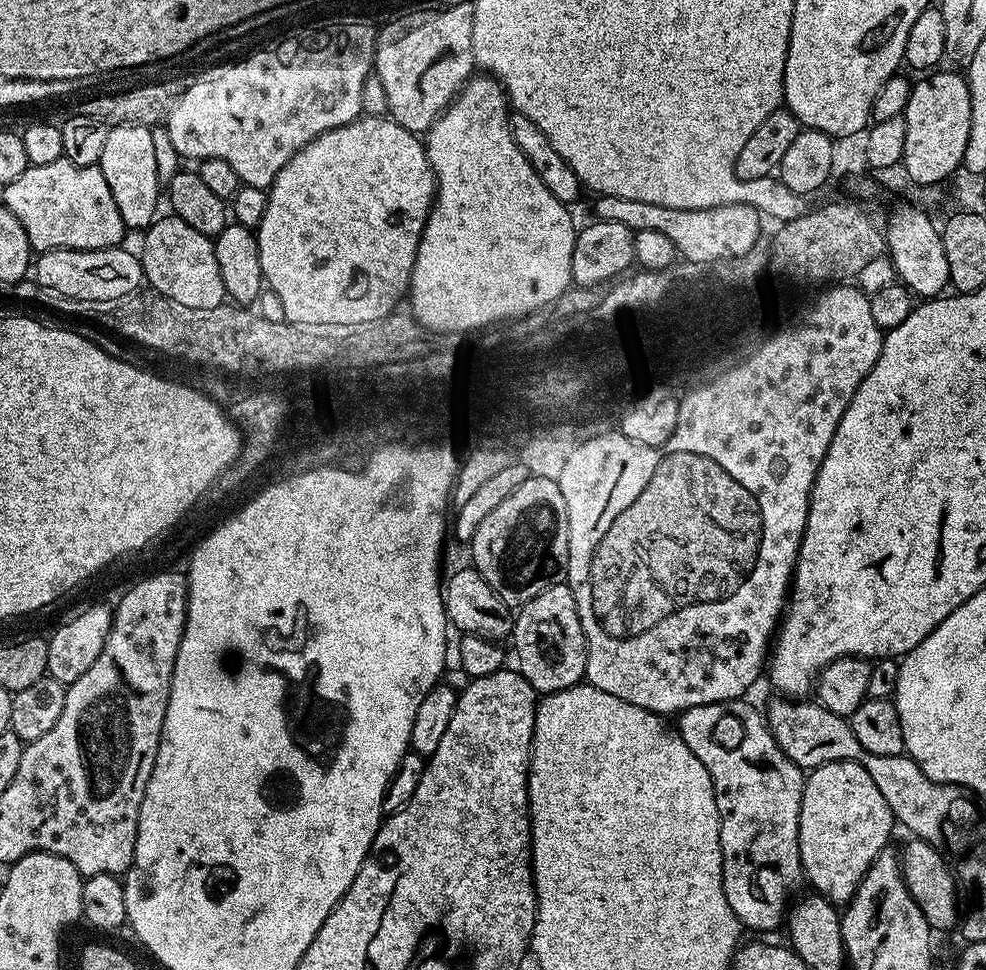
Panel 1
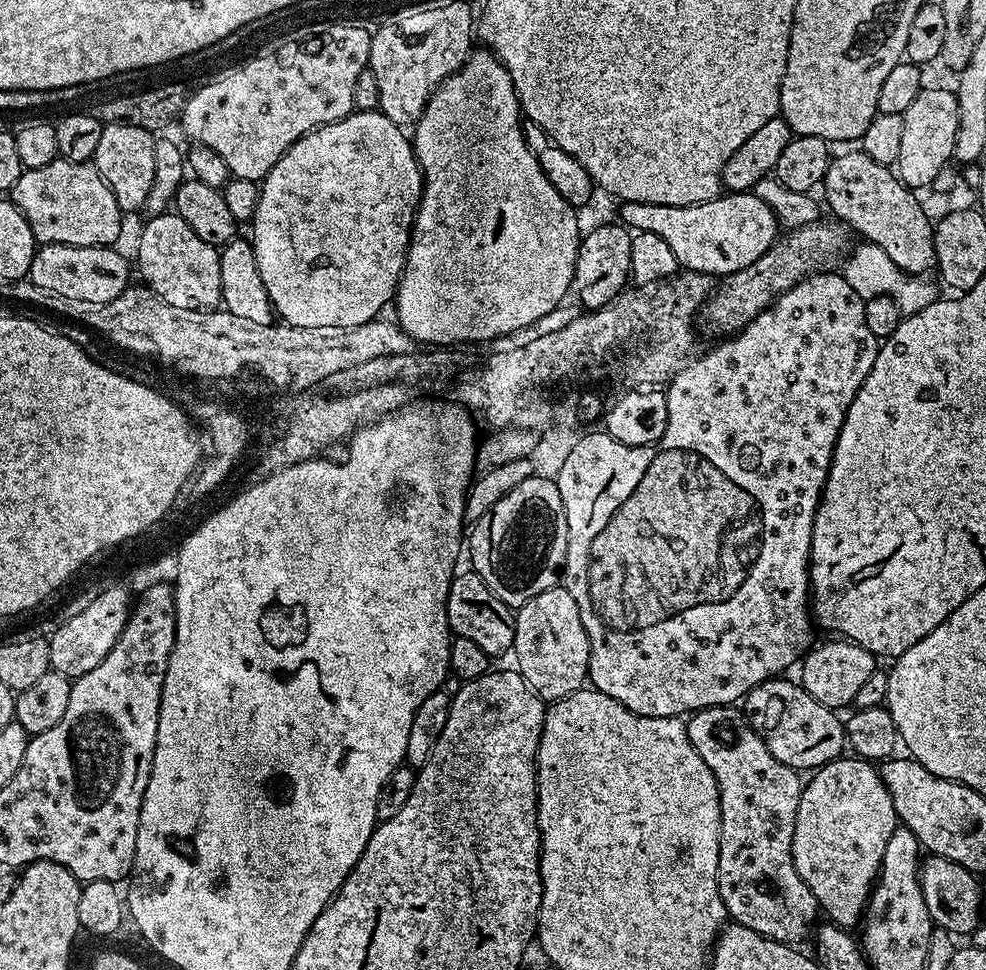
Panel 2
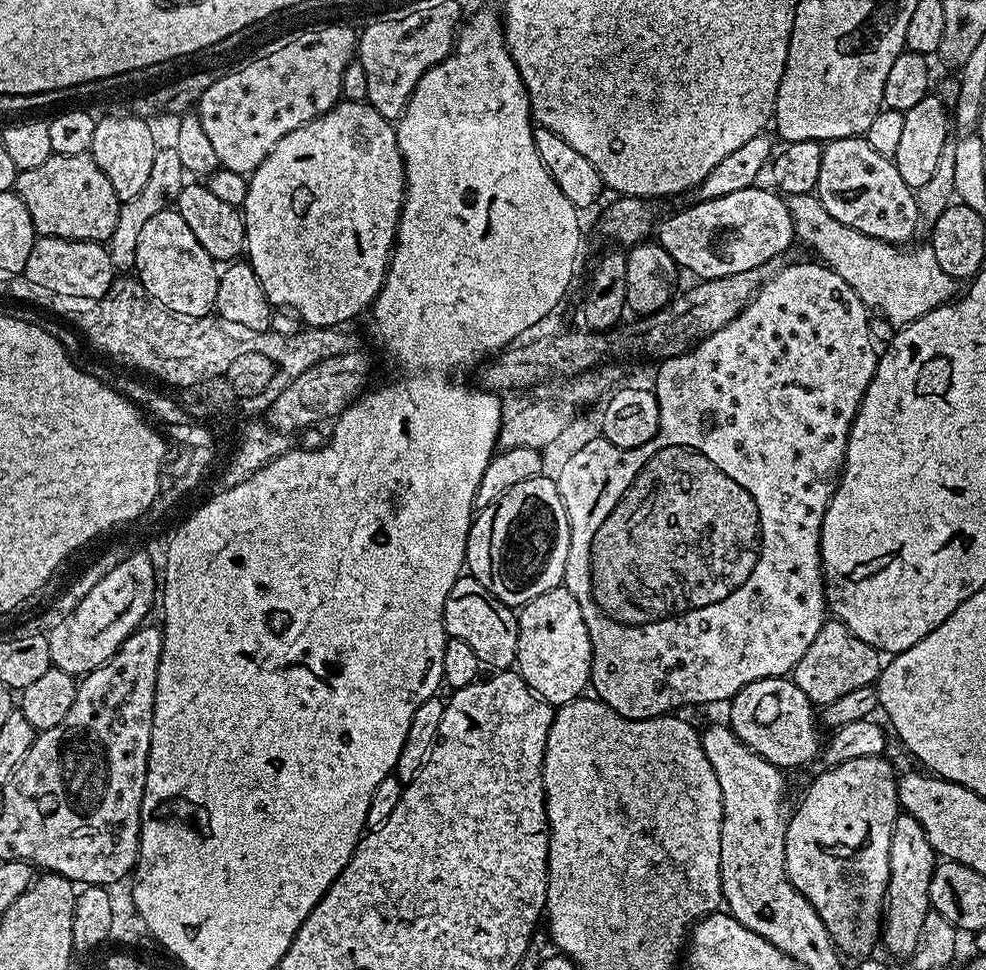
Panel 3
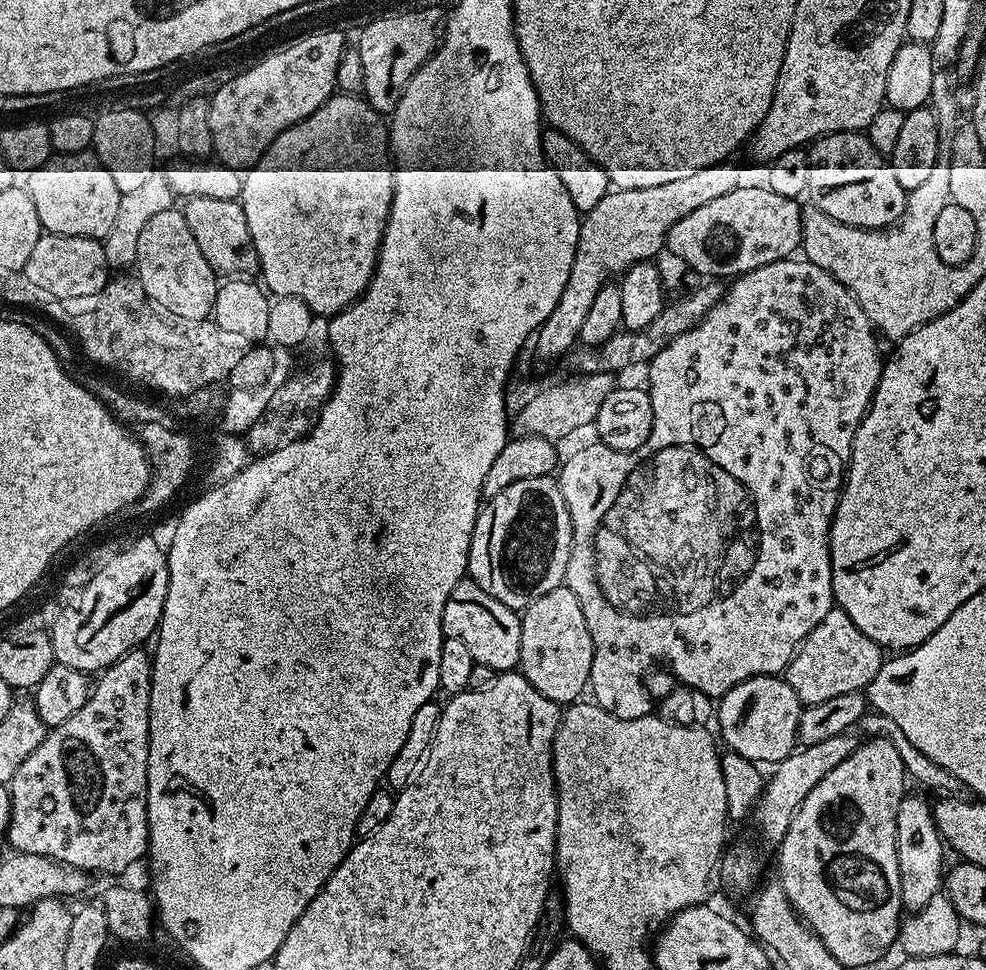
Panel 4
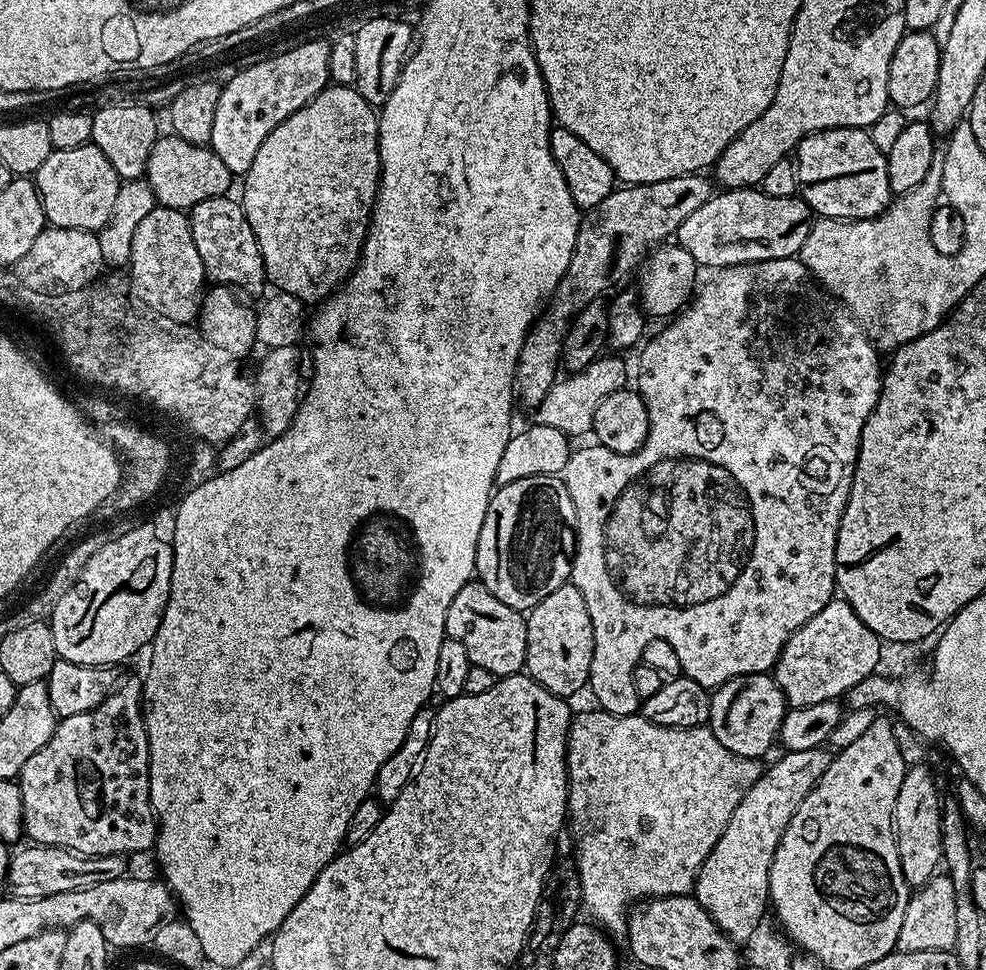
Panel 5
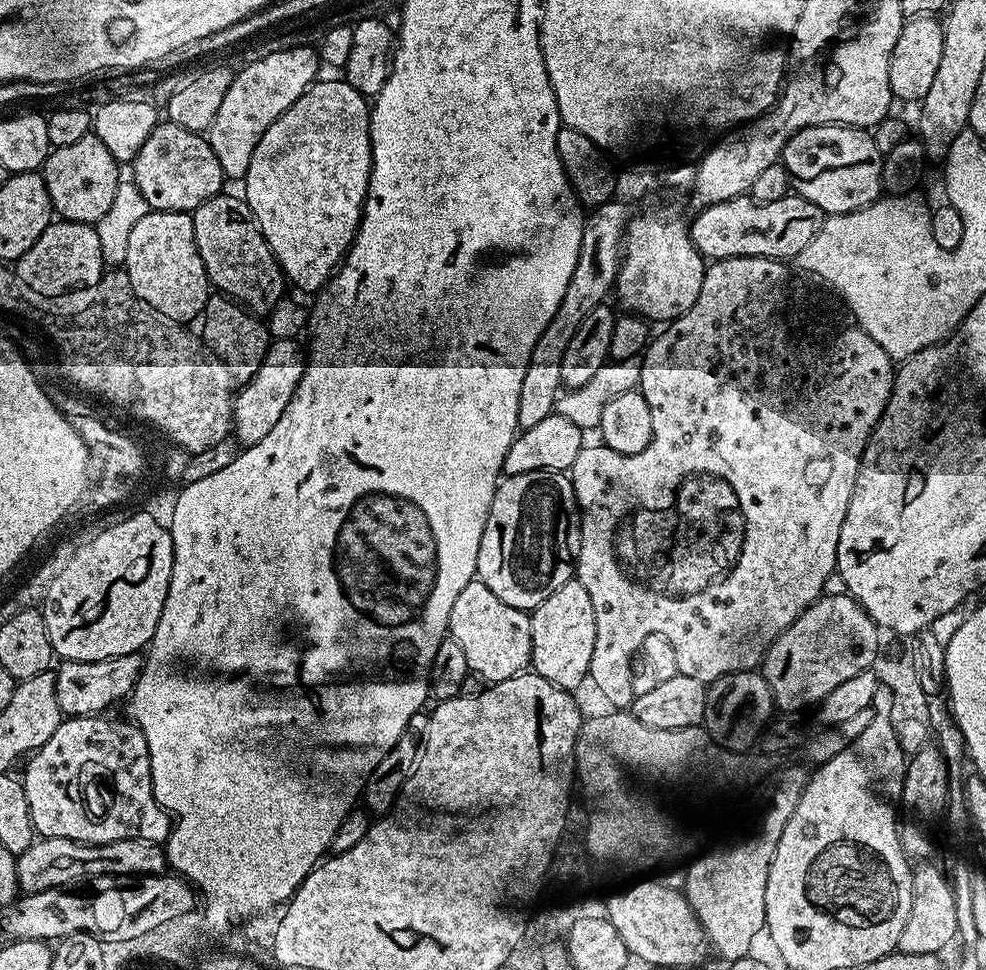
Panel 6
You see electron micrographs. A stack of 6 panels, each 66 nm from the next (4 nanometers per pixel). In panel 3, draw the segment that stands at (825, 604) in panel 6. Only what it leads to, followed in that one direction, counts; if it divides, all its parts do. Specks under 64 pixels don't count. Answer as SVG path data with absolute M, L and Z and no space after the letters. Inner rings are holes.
M832 618L822 626L822 630L818 630L818 638L814 638L810 650L802 654L802 662L792 669L790 679L802 694L806 694L806 698L812 700L813 705L823 706L842 698L842 694L849 690L858 690L858 686L875 685L881 667L881 653L862 642L862 638L850 634L845 624Z

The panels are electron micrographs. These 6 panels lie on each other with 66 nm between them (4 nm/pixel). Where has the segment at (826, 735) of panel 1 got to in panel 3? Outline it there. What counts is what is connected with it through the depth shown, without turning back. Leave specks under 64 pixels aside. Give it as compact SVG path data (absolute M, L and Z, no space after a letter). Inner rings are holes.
M788 676L762 678L742 686L727 708L726 720L734 734L775 768L800 768L810 760L815 761L822 751L817 709Z

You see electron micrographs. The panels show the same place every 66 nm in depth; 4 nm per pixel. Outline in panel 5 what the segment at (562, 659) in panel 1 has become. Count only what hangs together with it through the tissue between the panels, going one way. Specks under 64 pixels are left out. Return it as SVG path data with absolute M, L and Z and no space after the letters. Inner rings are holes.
M563 584L554 594L546 594L538 606L531 608L526 619L524 668L527 675L555 696L572 698L575 692L585 691L594 654L594 630L590 626L586 601L575 584Z

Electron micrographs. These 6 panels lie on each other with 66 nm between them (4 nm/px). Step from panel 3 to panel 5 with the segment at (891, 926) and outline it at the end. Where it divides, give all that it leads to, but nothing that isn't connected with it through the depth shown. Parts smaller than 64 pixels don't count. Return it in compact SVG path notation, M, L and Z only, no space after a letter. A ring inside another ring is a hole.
M913 764L905 771L892 815L892 830L896 833L896 849L898 862L902 866L902 878L912 890L920 889L930 882L932 877L941 871L943 861L940 816L942 793L940 794L940 788L926 764Z

